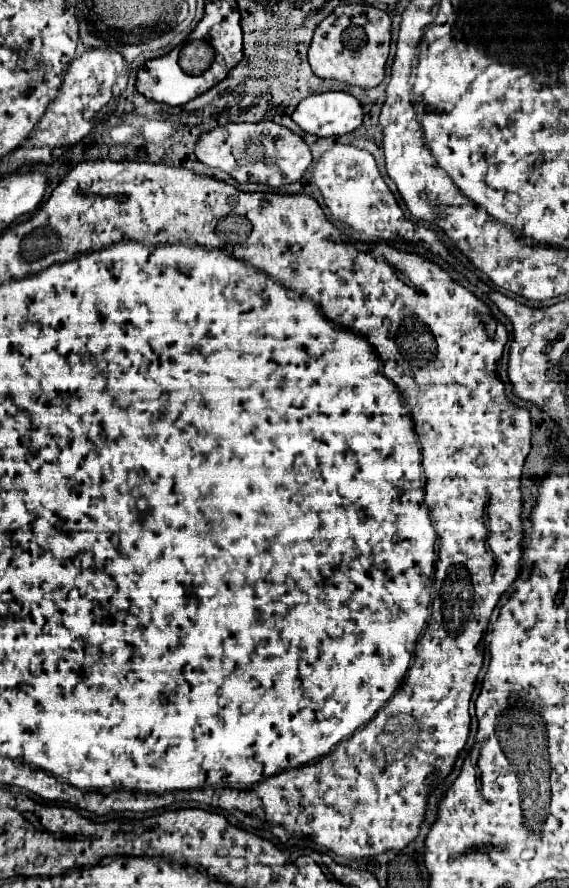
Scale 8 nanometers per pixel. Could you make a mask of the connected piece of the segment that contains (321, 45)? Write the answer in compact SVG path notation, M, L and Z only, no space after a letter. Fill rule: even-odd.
M366 3L336 7L314 31L308 61L322 79L336 79L362 89L372 89L384 79L390 53L390 15Z

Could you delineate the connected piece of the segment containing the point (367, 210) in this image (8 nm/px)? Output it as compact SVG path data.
M334 145L316 163L312 179L322 191L330 215L362 237L384 239L390 235L386 231L390 221L400 221L404 217L402 209L396 203L396 197L384 183L376 161L368 151L362 151L352 145Z

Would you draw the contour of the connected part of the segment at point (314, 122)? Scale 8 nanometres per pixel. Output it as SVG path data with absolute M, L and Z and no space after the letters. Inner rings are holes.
M318 93L300 101L292 121L310 135L338 137L360 127L362 105L348 93Z

